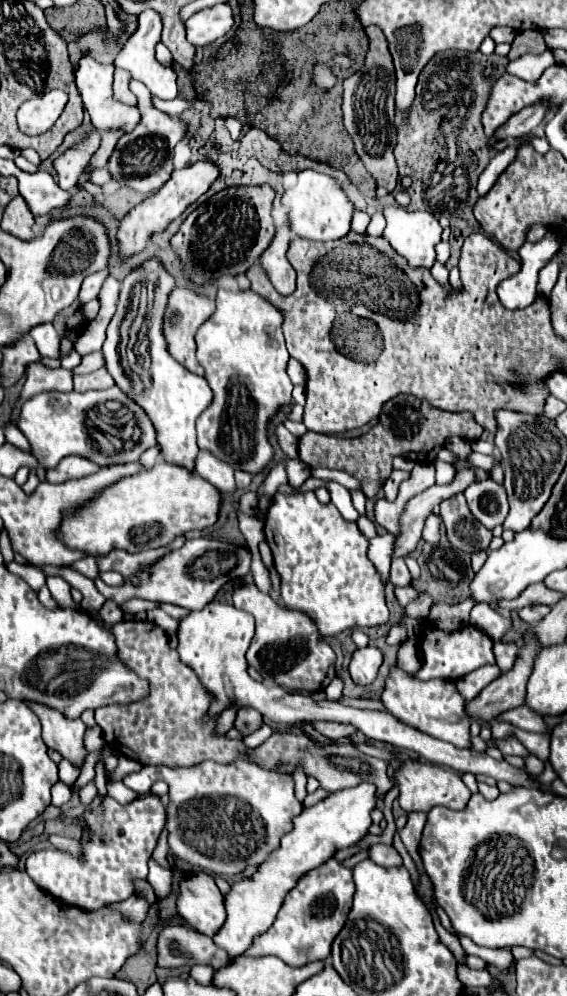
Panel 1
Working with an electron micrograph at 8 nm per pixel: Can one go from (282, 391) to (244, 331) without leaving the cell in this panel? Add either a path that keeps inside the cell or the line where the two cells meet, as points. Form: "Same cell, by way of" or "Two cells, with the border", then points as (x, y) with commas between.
Same cell, by way of (257, 367)

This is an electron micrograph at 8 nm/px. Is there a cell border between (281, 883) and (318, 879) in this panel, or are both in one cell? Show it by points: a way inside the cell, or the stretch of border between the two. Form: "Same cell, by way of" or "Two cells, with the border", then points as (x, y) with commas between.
Two cells, with the border (274, 922), (288, 891), (293, 889), (297, 882), (307, 875), (307, 872), (313, 871), (315, 868), (329, 862), (330, 859), (333, 859)

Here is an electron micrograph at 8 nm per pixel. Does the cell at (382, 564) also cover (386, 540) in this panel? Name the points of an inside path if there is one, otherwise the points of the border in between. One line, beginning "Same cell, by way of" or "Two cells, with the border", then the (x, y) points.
Same cell, by way of (381, 552)

